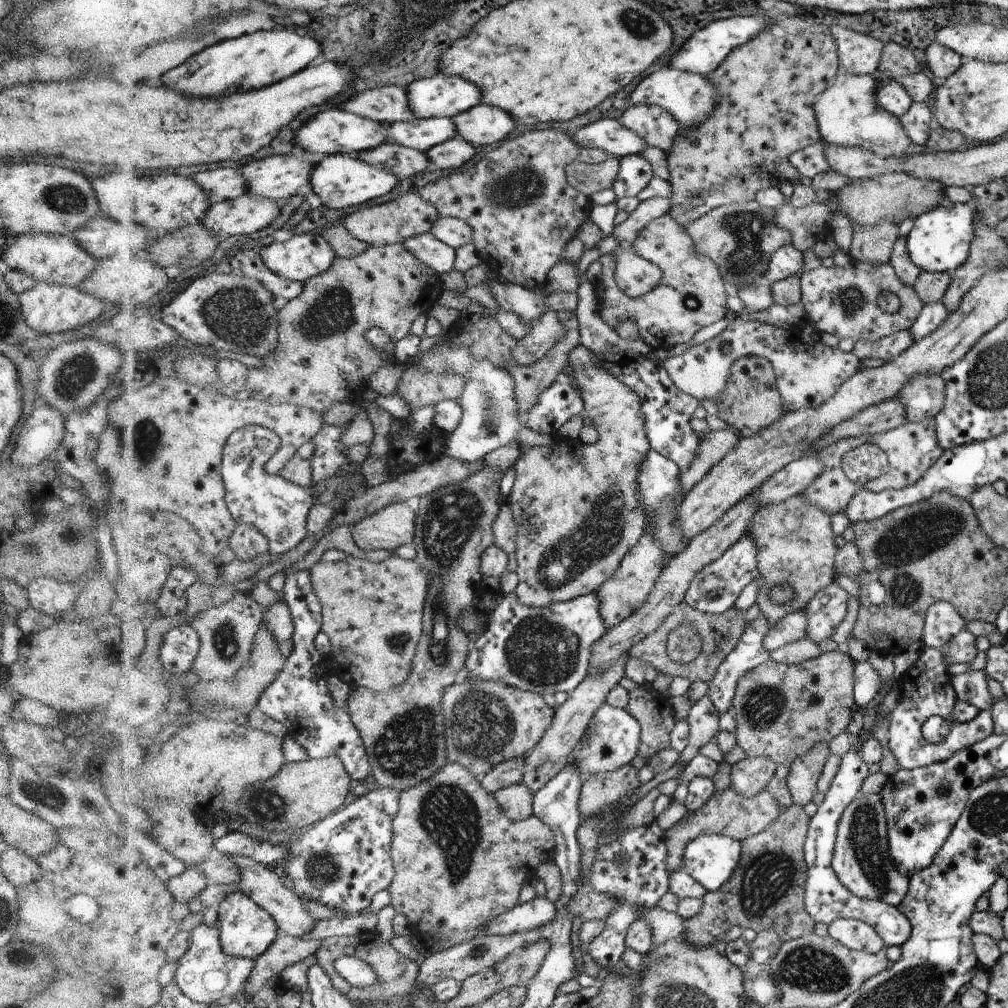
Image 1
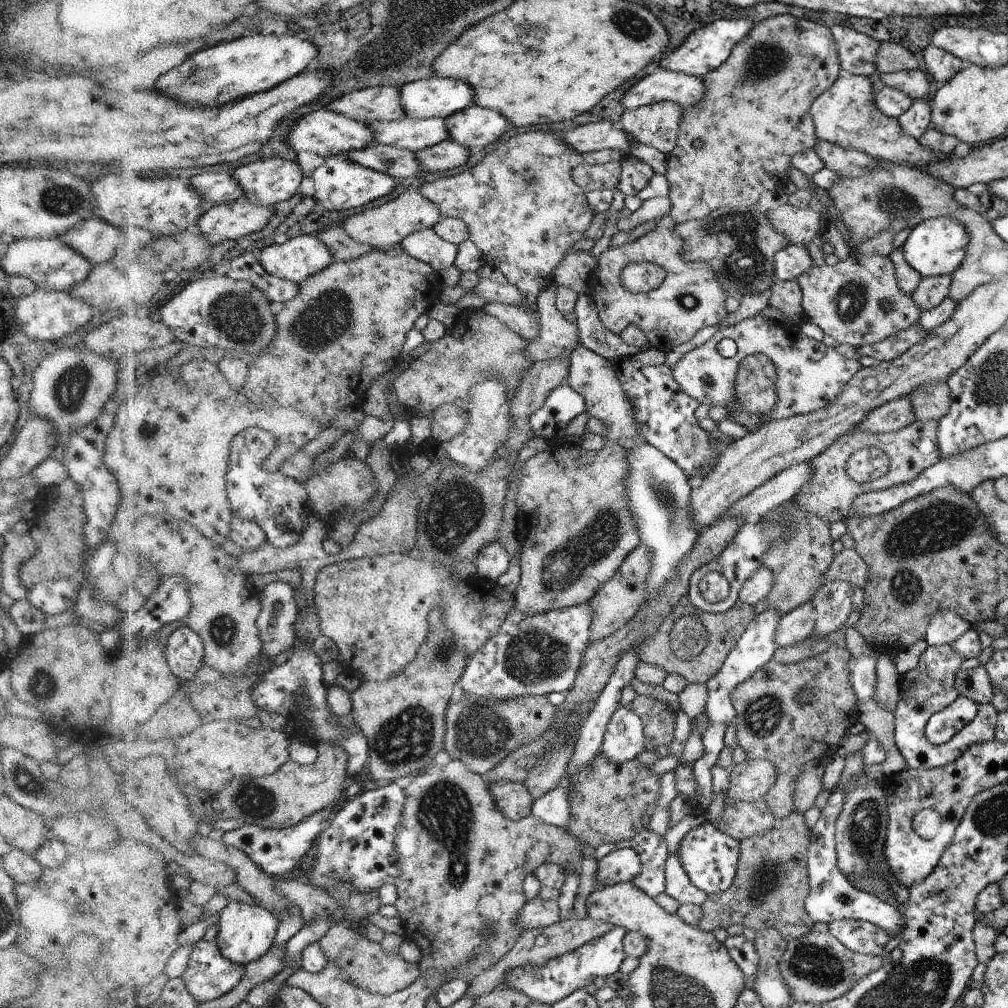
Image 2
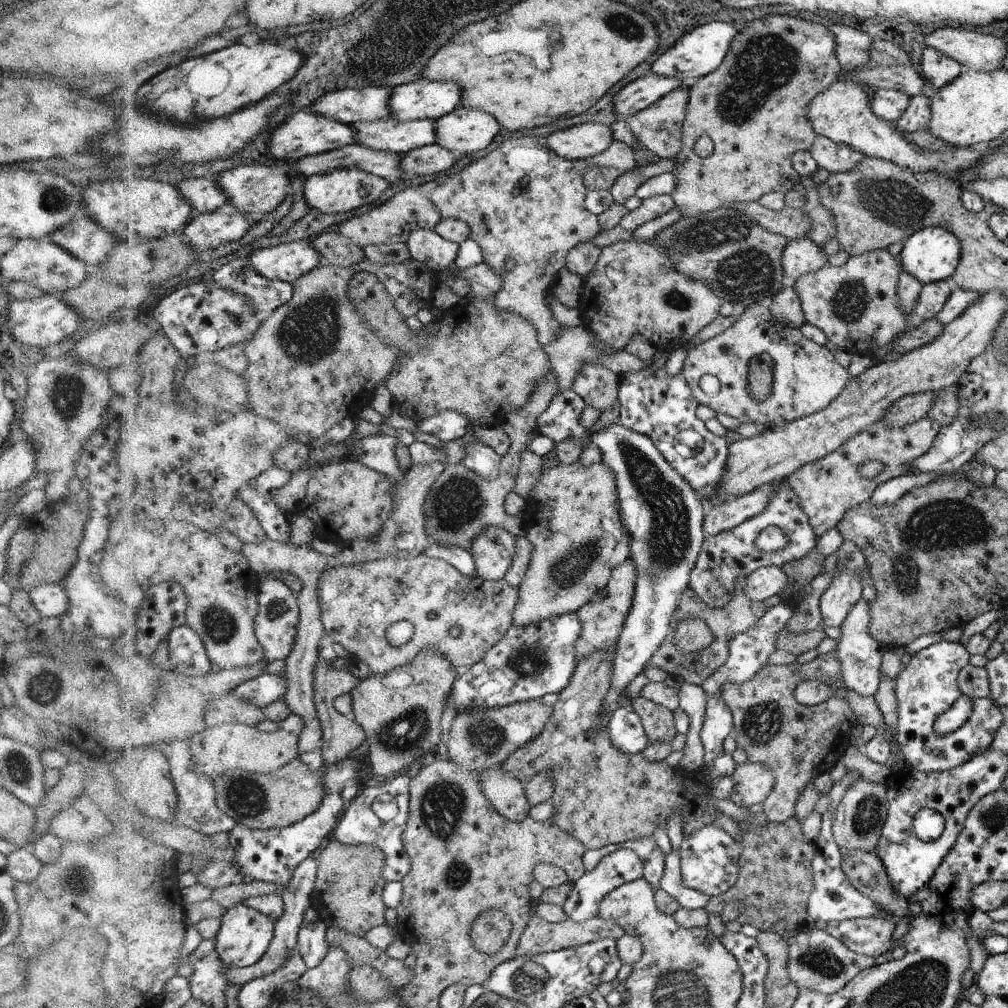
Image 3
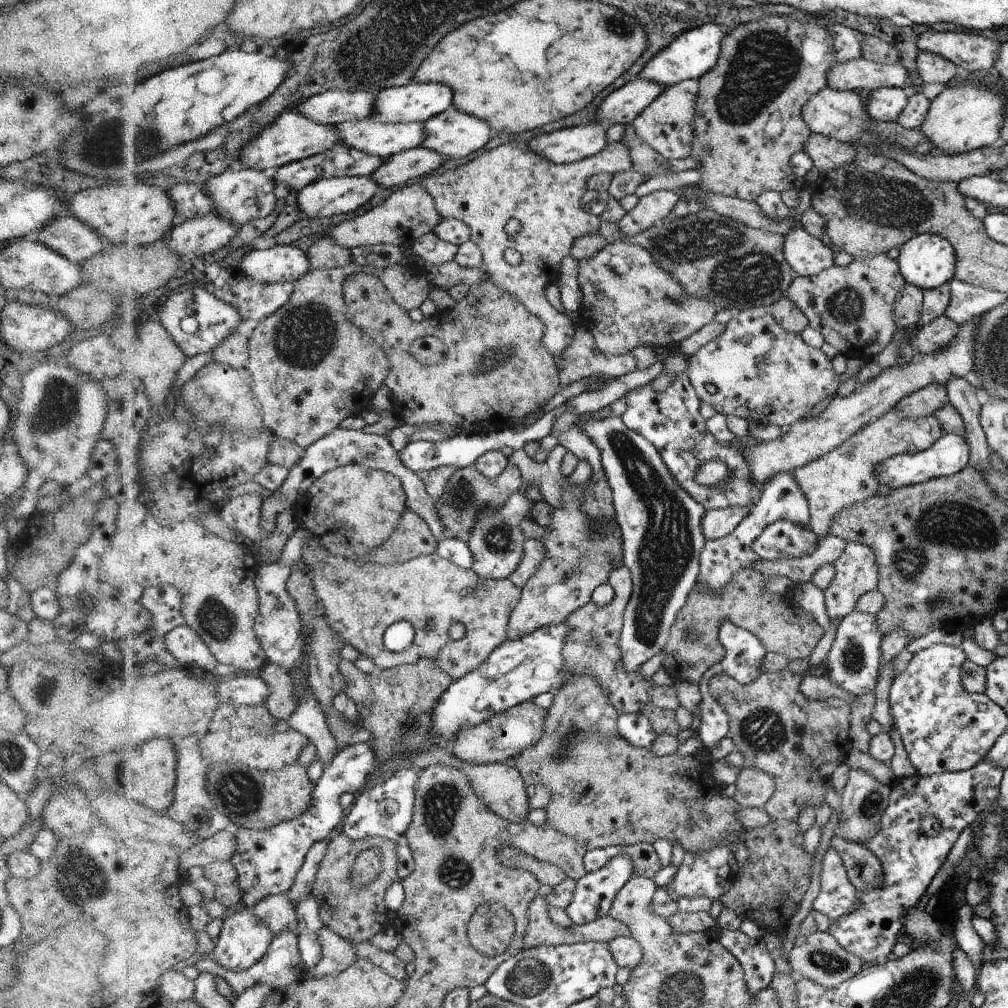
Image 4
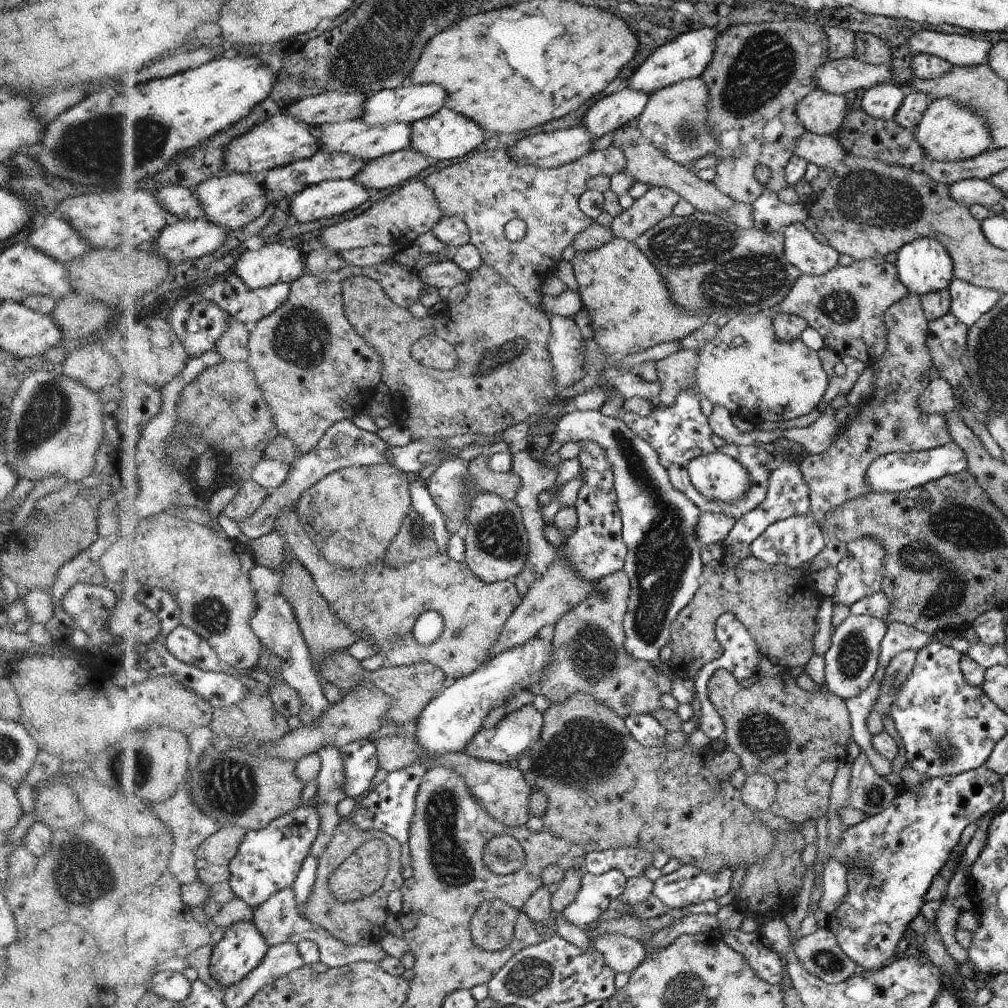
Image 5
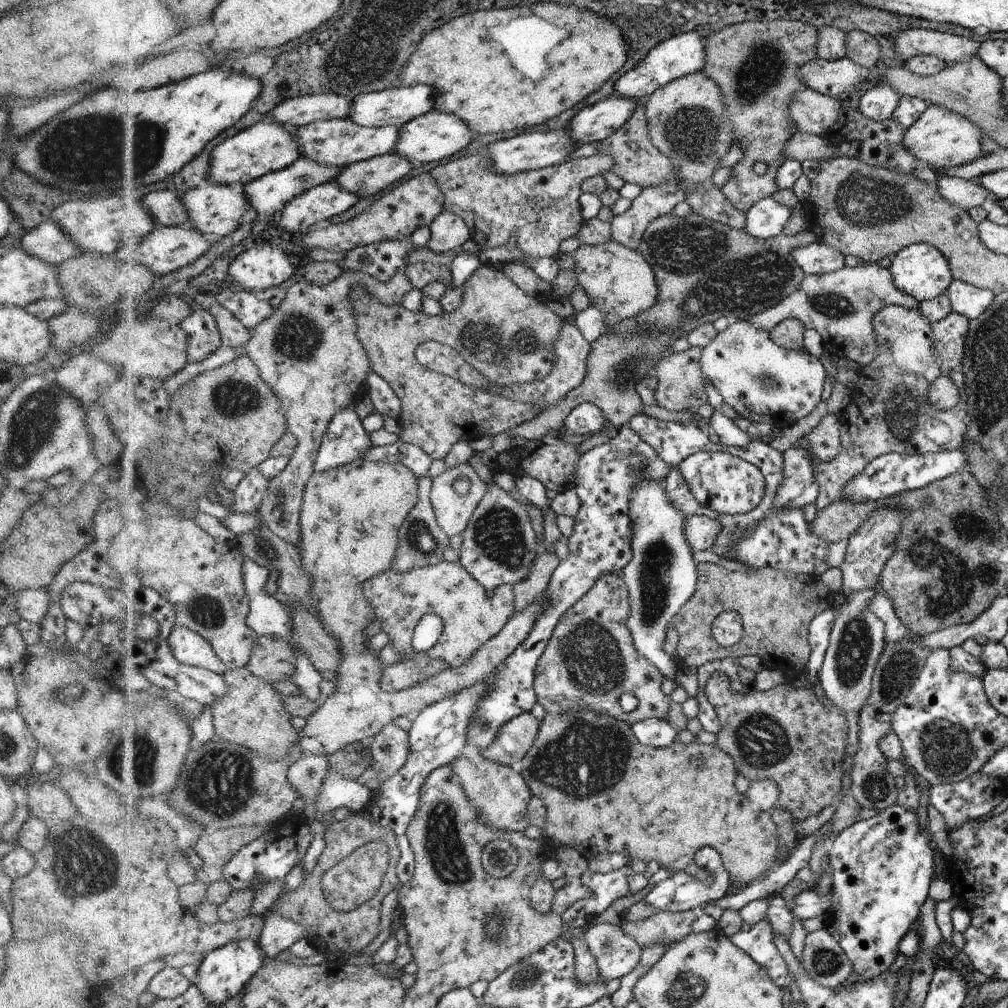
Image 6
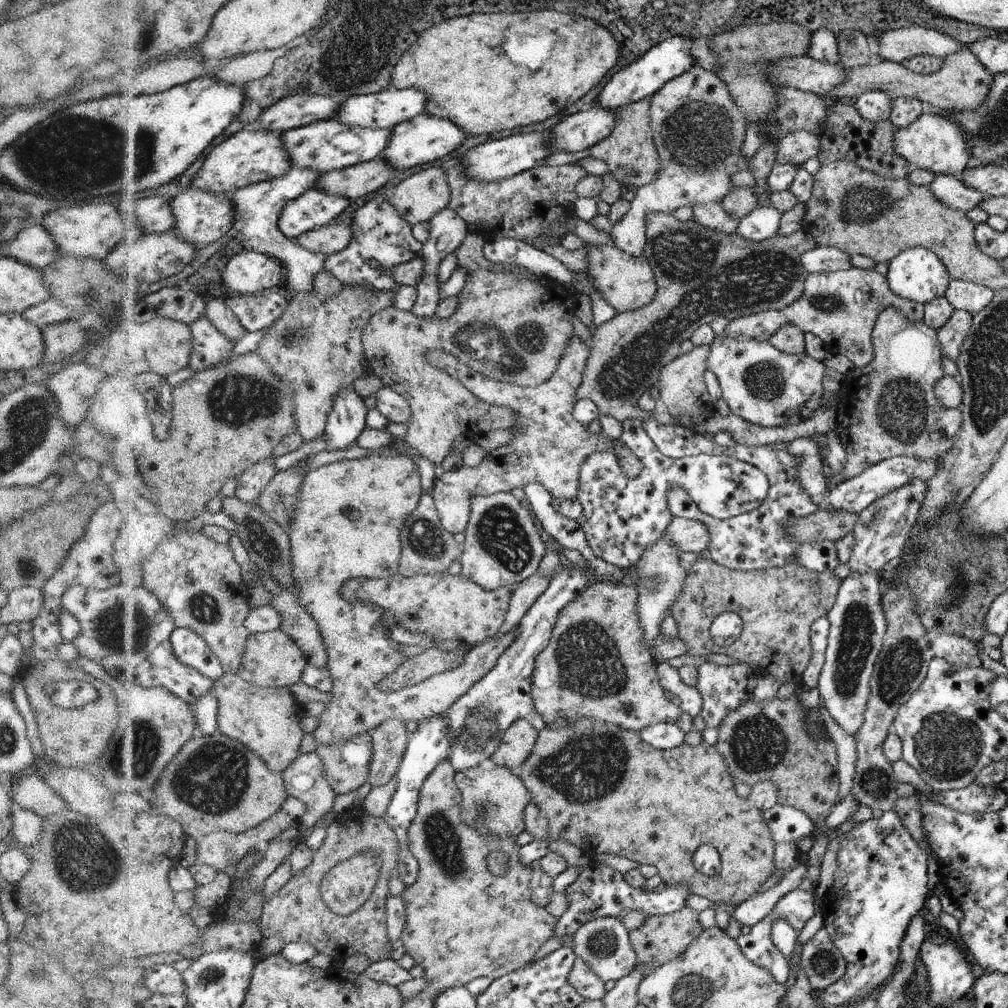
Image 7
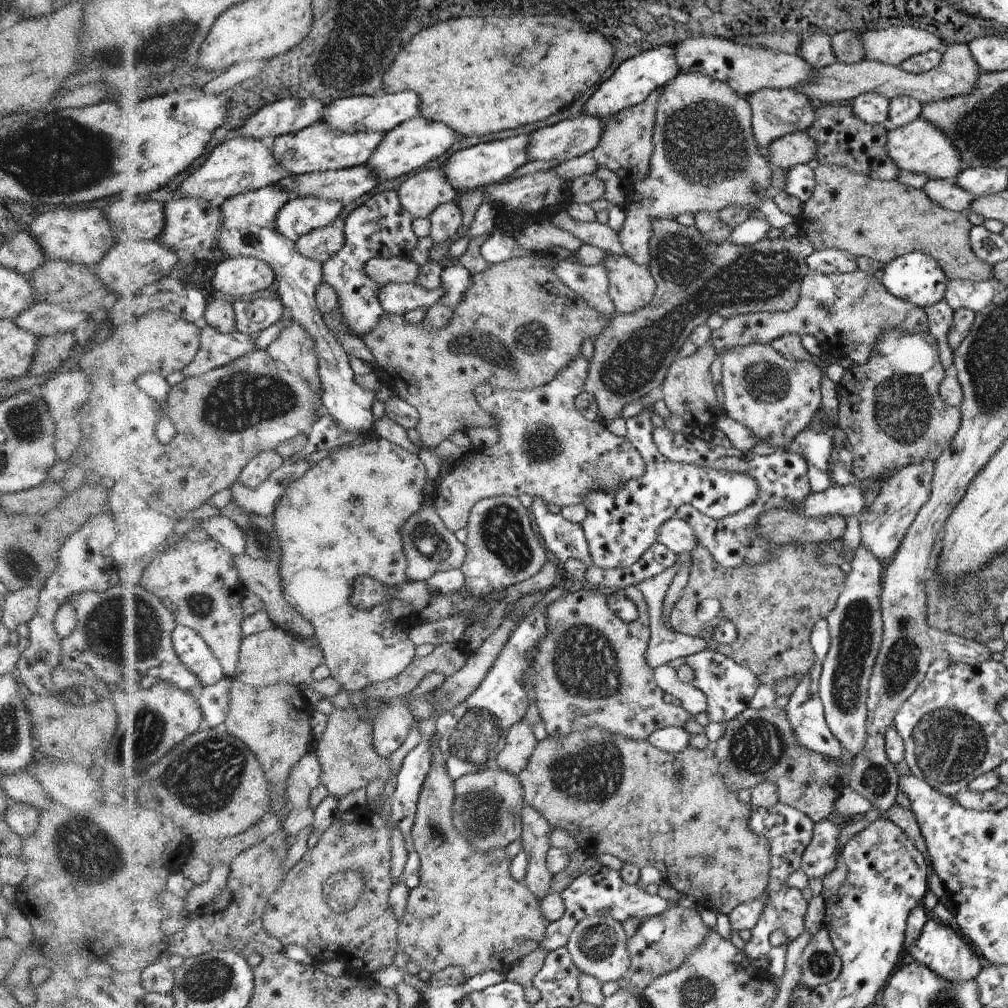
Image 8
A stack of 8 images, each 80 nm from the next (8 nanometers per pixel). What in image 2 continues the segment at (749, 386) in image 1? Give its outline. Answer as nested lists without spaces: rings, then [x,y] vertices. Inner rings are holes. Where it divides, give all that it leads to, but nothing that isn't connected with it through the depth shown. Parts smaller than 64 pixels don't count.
[[[755,354],[748,357],[738,367],[739,384],[737,391],[746,408],[740,413],[727,409],[730,419],[756,430],[761,426],[759,416],[768,412],[776,402],[778,370],[769,356]]]

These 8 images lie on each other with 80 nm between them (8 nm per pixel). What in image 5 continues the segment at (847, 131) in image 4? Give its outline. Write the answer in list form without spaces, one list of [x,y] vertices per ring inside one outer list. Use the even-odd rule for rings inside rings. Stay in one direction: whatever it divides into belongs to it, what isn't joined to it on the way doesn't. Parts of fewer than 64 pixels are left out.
[[[816,87],[798,104],[798,115],[804,128],[817,135],[834,136],[842,126],[846,114],[844,95],[832,93]]]

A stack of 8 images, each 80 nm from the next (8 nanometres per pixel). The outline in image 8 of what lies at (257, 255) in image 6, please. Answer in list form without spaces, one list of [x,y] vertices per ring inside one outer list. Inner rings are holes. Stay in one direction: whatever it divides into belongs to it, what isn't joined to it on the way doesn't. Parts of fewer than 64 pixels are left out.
[[[238,256],[220,263],[212,279],[213,286],[226,295],[252,298],[254,294],[272,288],[278,274],[260,258]]]

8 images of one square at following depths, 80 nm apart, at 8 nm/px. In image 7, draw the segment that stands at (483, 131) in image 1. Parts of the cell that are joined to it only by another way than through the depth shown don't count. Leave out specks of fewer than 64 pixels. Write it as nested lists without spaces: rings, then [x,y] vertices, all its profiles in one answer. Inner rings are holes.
[[[425,112],[392,129],[388,148],[384,148],[380,157],[383,160],[391,161],[397,172],[410,170],[414,166],[444,158],[444,156],[458,149],[466,138],[469,138],[469,135],[463,129],[460,129],[454,121],[432,116],[431,113]]]

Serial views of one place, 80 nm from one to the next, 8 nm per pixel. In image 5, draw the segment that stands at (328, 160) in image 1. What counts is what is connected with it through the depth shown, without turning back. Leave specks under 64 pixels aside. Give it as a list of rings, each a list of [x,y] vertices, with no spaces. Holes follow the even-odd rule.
[[[356,179],[324,181],[292,198],[291,213],[302,223],[348,214],[370,200],[366,185]]]

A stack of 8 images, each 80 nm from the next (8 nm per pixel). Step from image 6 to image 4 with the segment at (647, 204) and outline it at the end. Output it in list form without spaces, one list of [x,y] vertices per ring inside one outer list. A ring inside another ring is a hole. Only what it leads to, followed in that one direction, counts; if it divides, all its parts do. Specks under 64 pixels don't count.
[[[659,190],[643,196],[636,206],[628,211],[617,223],[626,235],[634,236],[654,227],[672,212],[673,206],[680,200],[677,191]]]

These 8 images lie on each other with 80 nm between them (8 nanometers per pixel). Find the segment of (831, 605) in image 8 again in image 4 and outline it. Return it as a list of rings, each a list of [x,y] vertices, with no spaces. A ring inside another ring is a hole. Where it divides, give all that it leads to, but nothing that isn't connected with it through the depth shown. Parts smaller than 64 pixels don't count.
[[[752,568],[735,572],[721,591],[711,590],[698,584],[691,592],[687,604],[678,614],[670,640],[663,648],[666,659],[664,668],[675,679],[698,684],[703,674],[724,658],[725,650],[718,641],[718,627],[725,618],[757,636],[764,647],[774,654],[782,654],[789,661],[808,658],[824,634],[820,624],[810,611],[802,609],[792,599],[767,589],[767,578]]]

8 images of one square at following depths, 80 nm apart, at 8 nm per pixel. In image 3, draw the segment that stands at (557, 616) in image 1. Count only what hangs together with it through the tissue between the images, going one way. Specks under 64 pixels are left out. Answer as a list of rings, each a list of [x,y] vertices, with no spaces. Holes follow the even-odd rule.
[[[578,612],[560,615],[545,621],[529,624],[525,627],[516,627],[512,624],[507,634],[483,656],[482,660],[461,673],[454,684],[454,688],[447,698],[452,702],[455,716],[465,709],[497,709],[514,703],[540,699],[546,693],[559,693],[571,682],[571,676],[578,666],[578,640],[582,636],[584,624]]]

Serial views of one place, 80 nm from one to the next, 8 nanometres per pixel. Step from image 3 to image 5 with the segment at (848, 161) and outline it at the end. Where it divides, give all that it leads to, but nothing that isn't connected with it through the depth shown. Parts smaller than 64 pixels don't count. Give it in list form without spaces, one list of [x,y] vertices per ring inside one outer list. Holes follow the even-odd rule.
[[[806,130],[794,148],[794,156],[823,169],[839,163],[846,156],[846,150],[835,136],[817,135]]]

